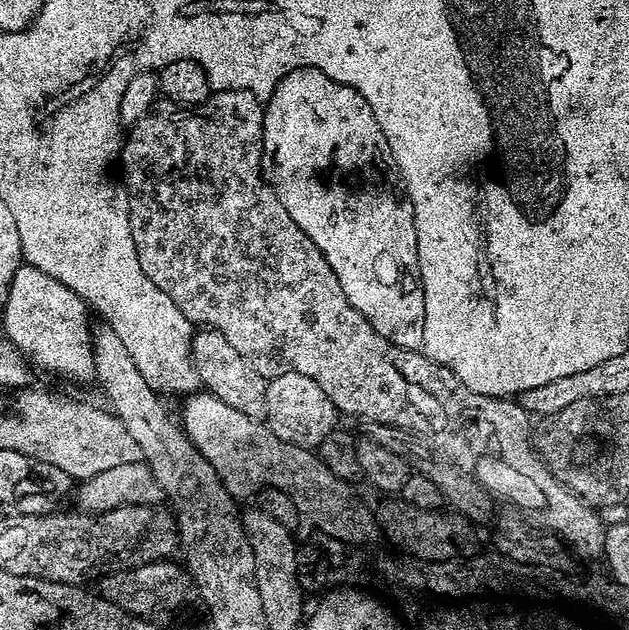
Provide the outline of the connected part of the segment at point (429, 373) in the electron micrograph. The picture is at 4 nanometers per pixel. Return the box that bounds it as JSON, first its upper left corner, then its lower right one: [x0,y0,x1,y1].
[118,90,604,558]

